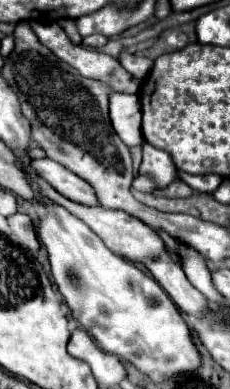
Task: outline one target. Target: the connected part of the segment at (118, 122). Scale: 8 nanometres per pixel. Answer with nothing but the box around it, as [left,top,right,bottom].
[110,93,144,147]

